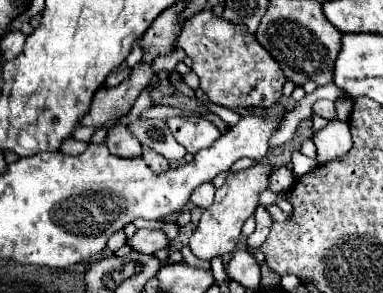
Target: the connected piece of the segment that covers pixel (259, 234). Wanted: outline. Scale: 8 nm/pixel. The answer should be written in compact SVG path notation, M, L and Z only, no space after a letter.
M264 205L258 206L254 212L256 219L256 228L252 236L248 236L248 250L254 250L254 248L260 248L260 244L266 240L268 236L268 230L270 230L270 224L274 222L272 216L268 214Z

